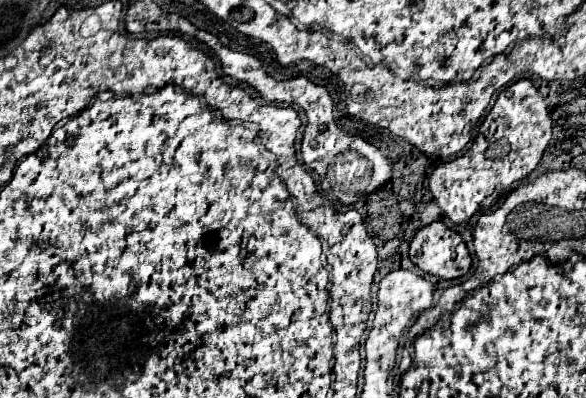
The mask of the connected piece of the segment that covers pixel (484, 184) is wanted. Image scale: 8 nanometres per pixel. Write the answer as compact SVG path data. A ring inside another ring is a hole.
M521 78L503 88L481 122L473 146L465 154L439 164L431 172L429 190L443 214L449 216L451 222L461 224L469 220L481 208L481 202L495 190L507 190L513 182L529 176L551 140L551 130L553 120L549 108L531 80Z

